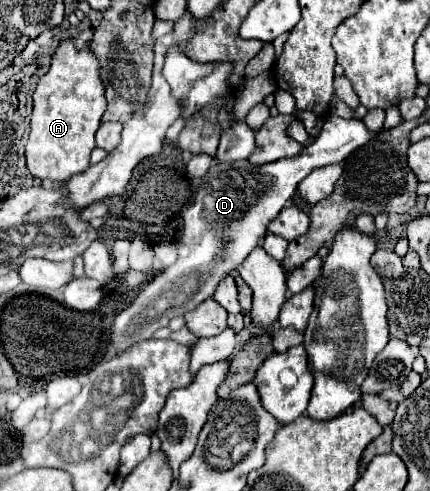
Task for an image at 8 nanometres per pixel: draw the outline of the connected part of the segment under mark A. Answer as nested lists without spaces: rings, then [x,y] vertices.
[[[73,40],[61,42],[57,48],[49,72],[39,80],[37,90],[33,94],[33,114],[31,114],[31,134],[25,148],[27,156],[27,170],[33,178],[39,180],[51,180],[51,182],[65,182],[75,174],[81,174],[89,168],[89,156],[95,148],[95,132],[101,124],[101,116],[105,112],[105,90],[99,76],[99,60],[93,56],[93,52],[83,48],[77,52]]]

